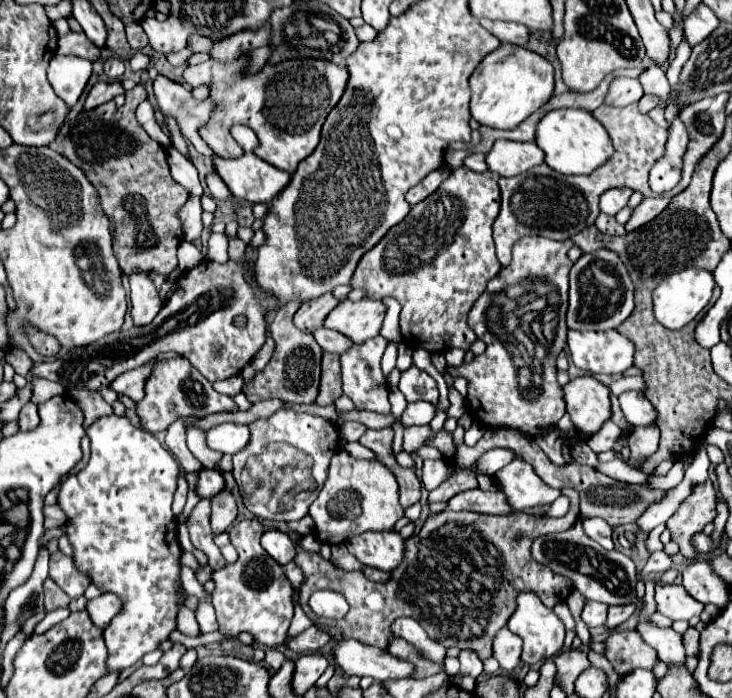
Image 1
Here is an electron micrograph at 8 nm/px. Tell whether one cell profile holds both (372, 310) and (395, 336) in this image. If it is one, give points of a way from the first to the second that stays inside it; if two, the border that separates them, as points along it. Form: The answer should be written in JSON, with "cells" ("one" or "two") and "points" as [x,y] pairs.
{"cells":"two","points":[[380,335],[380,331],[383,327],[383,322],[387,313],[387,305],[383,301]]}

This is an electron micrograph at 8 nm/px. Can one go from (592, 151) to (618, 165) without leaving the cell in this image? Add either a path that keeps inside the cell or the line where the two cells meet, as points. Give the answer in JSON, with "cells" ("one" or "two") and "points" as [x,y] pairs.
{"cells":"two","points":[[544,163],[547,163],[549,168],[561,174],[589,175],[611,159],[611,156],[614,154],[611,137],[603,124],[593,116],[593,113]]}

